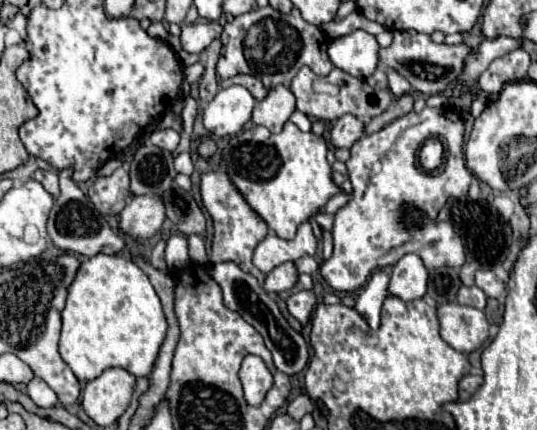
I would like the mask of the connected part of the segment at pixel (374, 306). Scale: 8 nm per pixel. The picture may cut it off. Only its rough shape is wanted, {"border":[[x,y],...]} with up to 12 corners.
{"border":[[375,271],[355,309],[379,327],[379,313],[387,297],[389,275]]}

